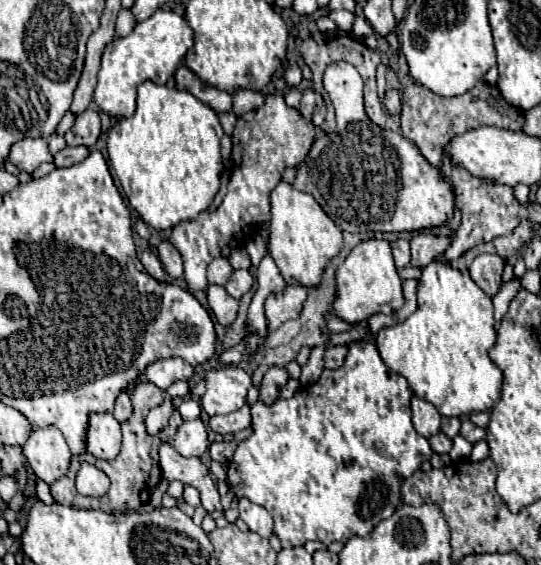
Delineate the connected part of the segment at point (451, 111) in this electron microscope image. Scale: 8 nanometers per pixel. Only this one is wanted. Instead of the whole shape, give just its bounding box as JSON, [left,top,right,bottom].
[401,80,525,164]

